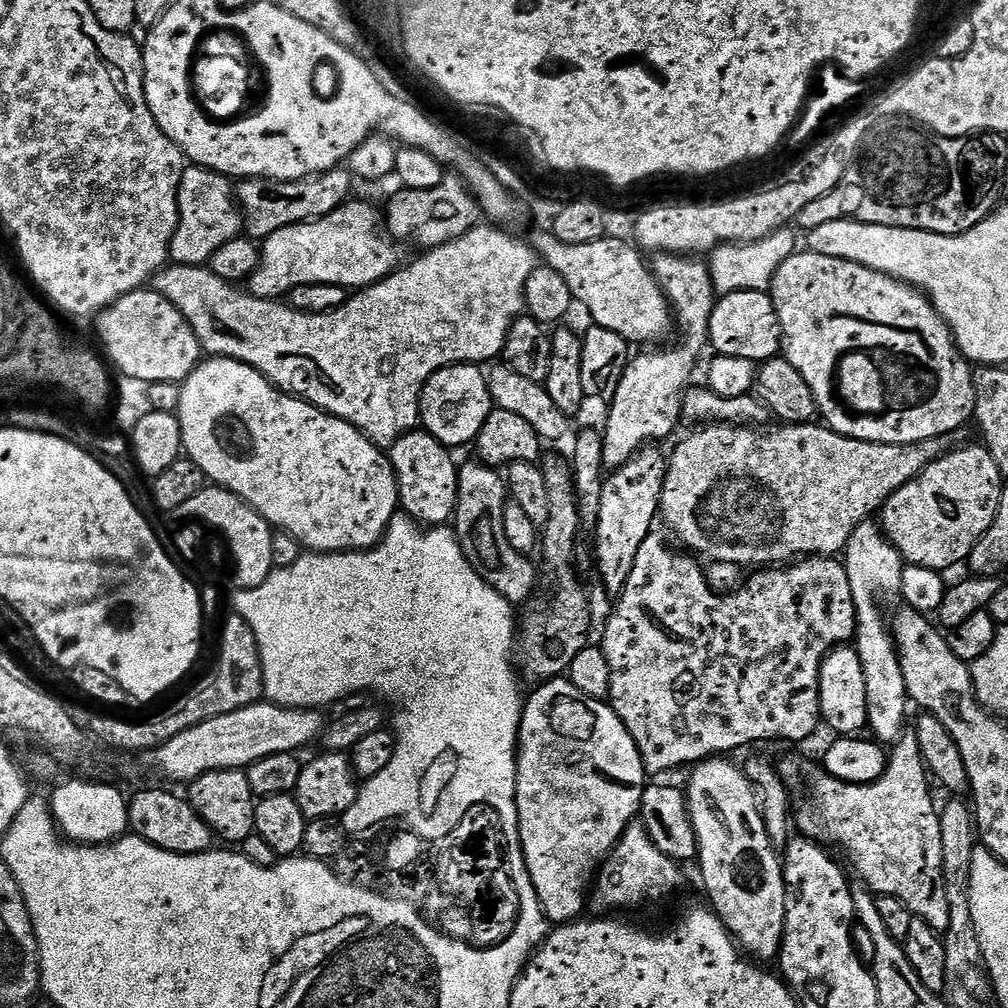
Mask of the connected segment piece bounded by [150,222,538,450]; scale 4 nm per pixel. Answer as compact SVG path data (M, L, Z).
M481 222L475 228L471 228L462 238L452 240L449 244L443 244L437 248L429 248L412 265L401 266L384 277L378 284L372 284L368 288L357 291L355 295L347 300L340 308L335 308L332 312L298 312L295 308L279 299L263 300L252 295L251 291L239 292L235 283L218 278L212 272L211 267L198 264L178 264L169 263L160 269L152 277L151 287L179 310L190 322L194 334L200 340L201 349L212 356L228 356L232 360L240 360L244 364L249 364L252 368L257 368L264 377L277 388L297 397L303 398L315 408L337 416L343 420L349 420L358 431L363 432L373 444L378 445L381 450L391 449L398 438L405 436L407 432L413 431L420 424L420 395L424 389L424 384L438 370L450 367L451 364L475 364L483 365L483 360L492 360L501 355L504 351L504 343L508 340L508 333L512 331L518 317L525 311L524 291L526 282L530 274L538 267L538 257L531 245L520 240L515 240L512 236L504 233L505 229L500 226L493 226L488 222Z

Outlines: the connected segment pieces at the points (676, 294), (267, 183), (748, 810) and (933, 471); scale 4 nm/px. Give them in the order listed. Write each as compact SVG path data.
M660 254L655 257L656 261L651 261L650 267L652 270L652 275L655 276L656 281L660 283L660 287L664 290L664 295L668 297L669 305L674 313L675 319L677 321L680 320L684 323L684 345L681 348L676 348L673 352L660 352L657 356L648 356L644 360L644 368L645 372L639 372L636 369L636 366L630 366L624 372L624 377L622 378L622 382L618 386L618 390L616 391L614 399L611 401L610 407L612 407L612 413L608 416L608 421L605 422L604 428L602 427L602 435L604 441L604 462L605 465L609 469L615 470L617 468L621 468L628 460L631 460L633 456L636 455L637 452L640 451L641 448L651 445L653 442L660 442L656 440L664 440L668 435L671 434L672 431L676 428L676 423L681 423L682 420L682 393L689 387L690 381L688 379L692 376L692 367L695 366L696 363L700 360L700 355L704 352L704 347L707 349L709 347L710 341L708 339L708 327L710 326L710 318L712 317L713 307L718 299L717 293L714 291L714 285L712 280L712 275L709 272L709 265L705 263L703 259L700 258L685 258L680 254Z
M347 167L332 168L305 180L262 180L244 178L235 185L236 202L244 218L247 235L257 242L291 224L306 224L329 216L336 208L348 203L353 195L354 177Z
M709 758L697 763L691 769L692 781L686 787L688 813L692 815L692 825L696 831L700 876L708 891L707 903L711 911L720 917L737 945L745 953L757 952L762 959L775 961L780 955L780 941L784 938L784 915L788 913L790 893L784 882L781 857L766 834L766 826L762 822L762 814L756 805L756 795L748 777L739 763L731 764L728 760L731 759Z
M961 447L932 461L916 479L911 480L909 484L903 484L890 499L884 501L882 527L891 544L900 551L900 555L908 564L945 570L944 568L958 563L959 560L960 563L967 561L977 540L987 532L995 520L996 511L1000 508L1002 473L987 448L972 447Z

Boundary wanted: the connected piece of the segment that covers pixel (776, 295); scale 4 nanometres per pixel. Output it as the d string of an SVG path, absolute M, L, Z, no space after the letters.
M796 250L778 266L776 273L773 274L770 295L780 323L783 355L792 363L794 370L798 370L802 378L806 378L806 386L810 386L814 394L822 420L824 416L823 423L839 436L875 444L920 444L924 440L933 440L935 436L956 432L973 419L976 411L976 382L973 365L965 360L960 349L956 347L956 339L952 337L947 322L940 317L936 307L920 289L913 288L903 280L896 280L893 276L887 276L874 271L873 268L867 268L849 260L807 250Z

